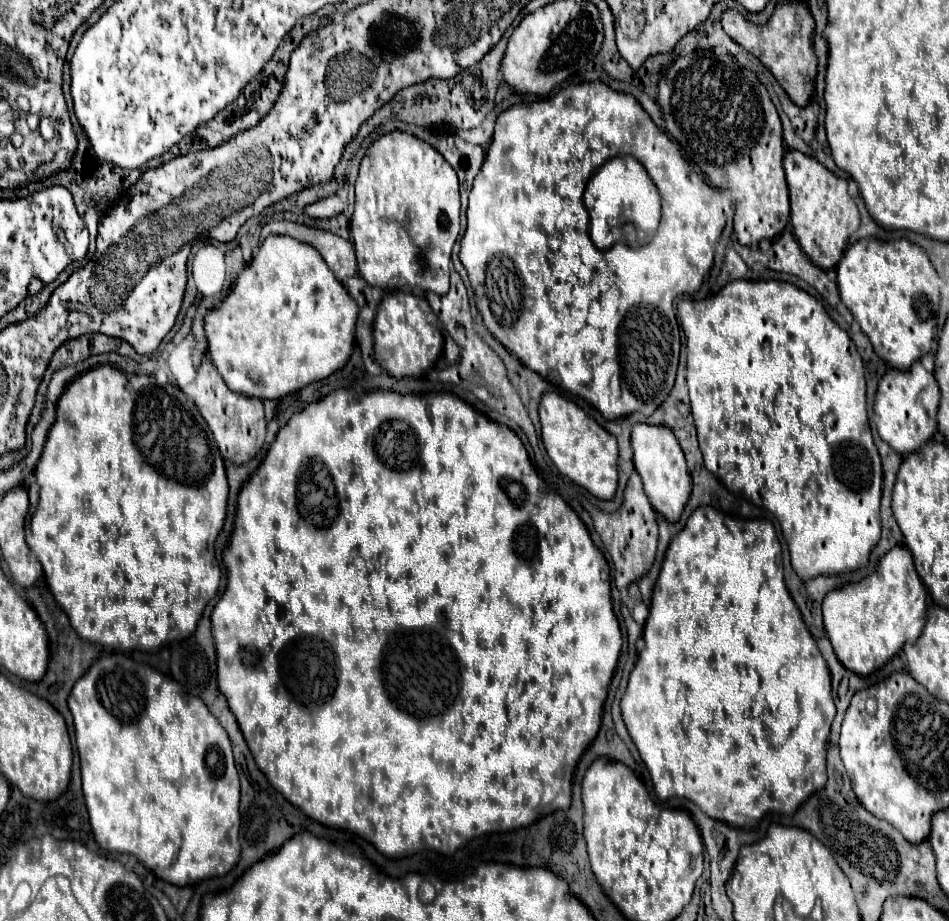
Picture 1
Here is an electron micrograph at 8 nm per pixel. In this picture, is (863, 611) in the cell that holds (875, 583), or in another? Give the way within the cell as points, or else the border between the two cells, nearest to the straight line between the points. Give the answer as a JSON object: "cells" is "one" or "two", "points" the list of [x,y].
{"cells":"one","points":[[864,611]]}

